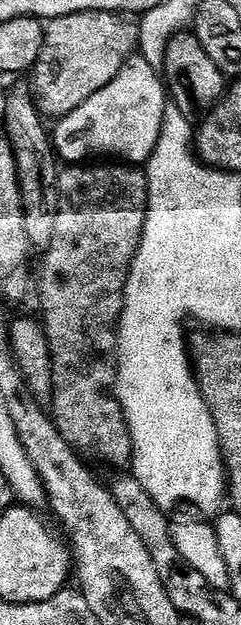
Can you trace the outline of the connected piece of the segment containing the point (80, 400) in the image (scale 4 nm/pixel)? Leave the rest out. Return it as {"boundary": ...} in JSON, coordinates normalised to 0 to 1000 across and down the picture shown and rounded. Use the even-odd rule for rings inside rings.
{"boundary":[[[299,261],[249,270],[249,336],[241,338],[241,357],[224,363],[224,382],[199,390],[183,411],[183,438],[162,438],[158,462],[166,456],[166,494],[183,499],[174,518],[199,547],[207,549],[207,568],[216,570],[216,646],[207,666],[232,675],[241,690],[320,720],[369,718],[402,725],[432,738],[465,744],[552,742],[548,698],[539,683],[523,677],[523,664],[498,650],[473,627],[481,619],[481,594],[490,589],[490,560],[498,555],[498,506],[515,496],[515,461],[531,453],[531,435],[548,430],[548,416],[564,413],[564,403],[581,394],[581,384],[598,374],[598,358],[614,344],[614,278],[593,269],[552,267],[527,261]]]}

